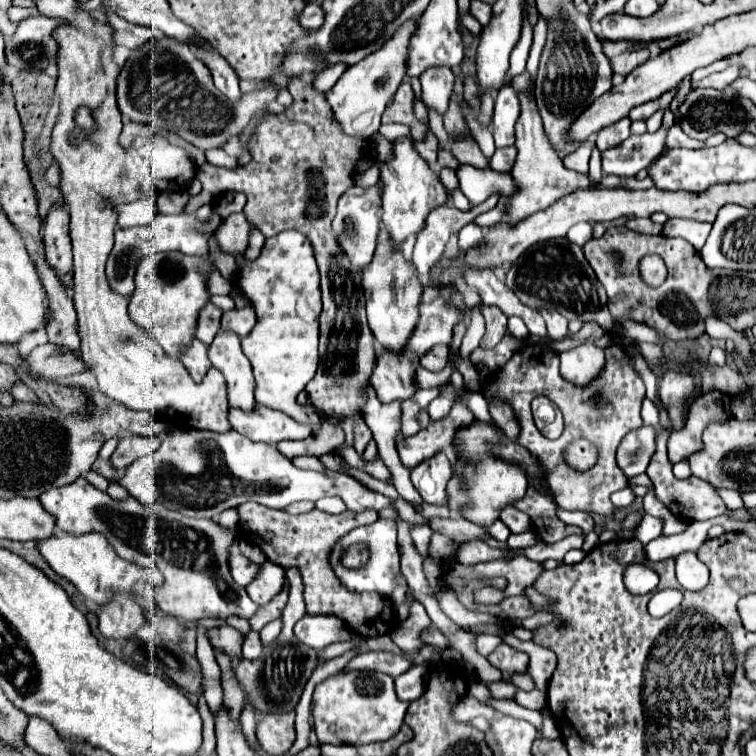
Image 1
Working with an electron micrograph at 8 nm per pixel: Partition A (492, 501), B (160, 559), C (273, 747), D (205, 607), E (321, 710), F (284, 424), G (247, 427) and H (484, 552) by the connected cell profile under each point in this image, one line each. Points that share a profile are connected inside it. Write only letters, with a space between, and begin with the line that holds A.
A
B D
C
E
F G
H

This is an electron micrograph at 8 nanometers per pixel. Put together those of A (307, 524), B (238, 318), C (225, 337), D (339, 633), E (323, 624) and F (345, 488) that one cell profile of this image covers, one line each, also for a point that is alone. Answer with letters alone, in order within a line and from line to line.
A
B
C
D E
F

